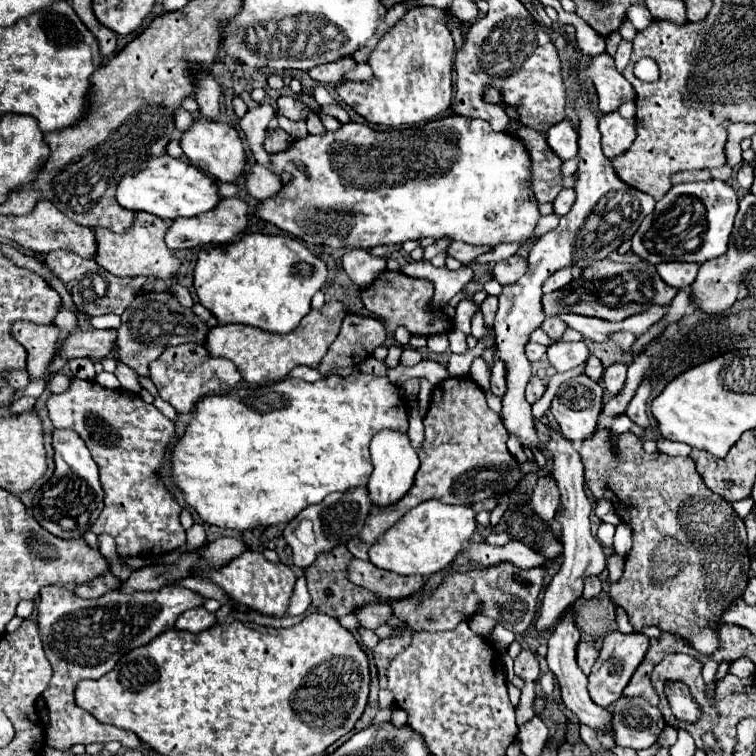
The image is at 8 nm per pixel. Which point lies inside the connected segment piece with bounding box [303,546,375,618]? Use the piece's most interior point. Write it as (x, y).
(331, 593)

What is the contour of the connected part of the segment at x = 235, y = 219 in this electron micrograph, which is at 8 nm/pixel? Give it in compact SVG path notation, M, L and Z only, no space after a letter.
M223 198L219 202L219 208L205 212L203 216L193 216L191 220L175 220L167 228L165 244L171 250L181 248L195 248L195 246L209 246L209 244L227 244L233 242L235 236L241 236L241 232L247 228L247 204L239 198Z

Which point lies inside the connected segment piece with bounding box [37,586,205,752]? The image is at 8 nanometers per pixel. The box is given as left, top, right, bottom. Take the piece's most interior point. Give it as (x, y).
(83, 639)

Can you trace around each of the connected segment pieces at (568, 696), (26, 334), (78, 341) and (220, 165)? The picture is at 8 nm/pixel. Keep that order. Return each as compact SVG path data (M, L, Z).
M571 608L555 626L551 638L549 638L549 652L547 652L547 664L551 668L551 672L557 676L559 686L561 686L561 698L563 704L577 716L577 720L581 724L587 724L595 730L611 730L611 714L605 708L599 708L597 704L593 704L593 700L589 698L587 692L587 676L583 674L583 670L577 666L575 660L575 652L577 652L577 644L579 644L579 630L575 626L575 610Z
M19 320L11 326L15 340L27 350L27 372L35 380L45 372L45 366L53 360L59 348L59 328L55 324L31 324Z
M75 330L71 332L61 348L57 350L59 358L73 360L73 358L105 358L115 348L115 330Z
M195 118L193 124L181 134L179 144L181 144L183 154L189 158L189 162L195 168L201 168L201 172L205 172L221 182L233 182L243 172L243 164L245 164L243 142L237 134L237 130L225 122Z

